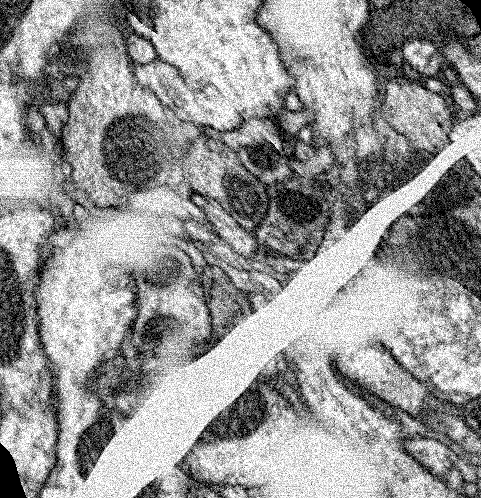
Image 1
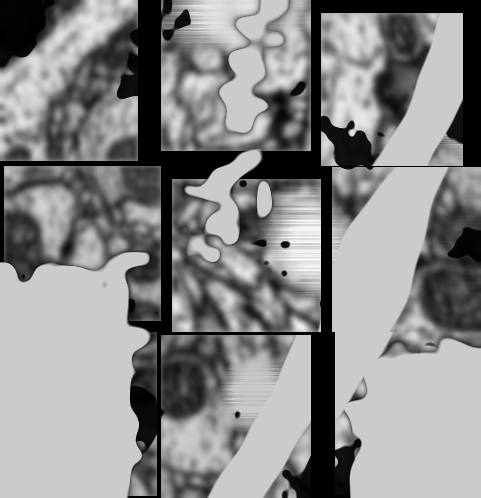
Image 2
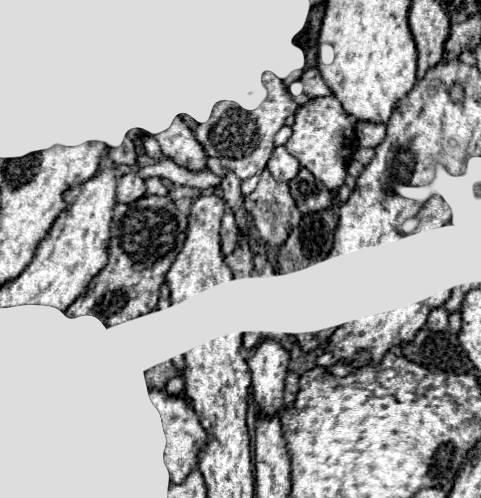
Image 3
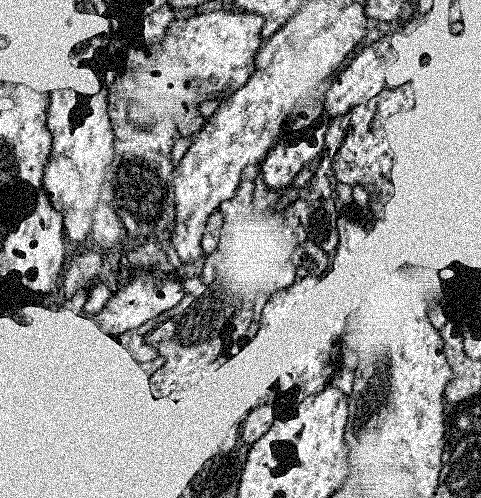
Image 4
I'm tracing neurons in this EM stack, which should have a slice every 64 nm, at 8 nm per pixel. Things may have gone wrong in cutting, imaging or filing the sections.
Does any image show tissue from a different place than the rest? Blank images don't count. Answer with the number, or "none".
none

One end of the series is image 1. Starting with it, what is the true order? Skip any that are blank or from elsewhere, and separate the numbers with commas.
1, 2, 4, 3

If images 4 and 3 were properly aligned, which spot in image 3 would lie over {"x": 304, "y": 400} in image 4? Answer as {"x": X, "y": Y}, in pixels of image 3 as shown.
{"x": 342, "y": 107}

